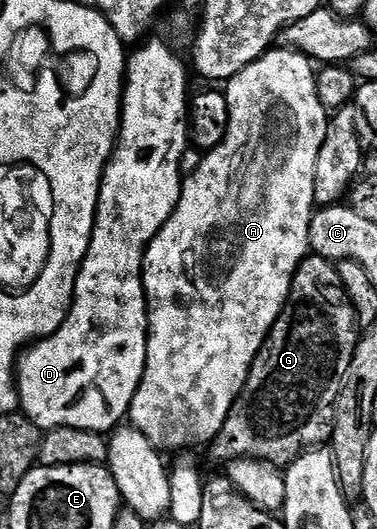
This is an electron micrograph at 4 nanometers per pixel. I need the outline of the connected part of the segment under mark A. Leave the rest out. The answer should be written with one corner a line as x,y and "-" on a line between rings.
270,49
256,59
247,69
243,69
224,88
231,121
227,133
219,145
204,152
195,173
184,176
181,184
181,196
171,213
171,217
159,229
159,233
149,243
145,259
141,262
141,280
145,290
145,309
149,312
149,340
147,341
147,361
145,372
139,381
139,389
129,406
128,422
151,445
162,453
177,451
180,447
189,447
192,443
212,444
214,437
223,429
235,401
241,396
243,385
249,376
255,357
261,352
270,329
281,316
289,302
293,274
310,254
309,234
315,210
315,165
319,161
319,149
323,149
323,137
327,137
327,125
331,115
326,111
323,101
319,101
317,76
314,64
308,55
288,49

